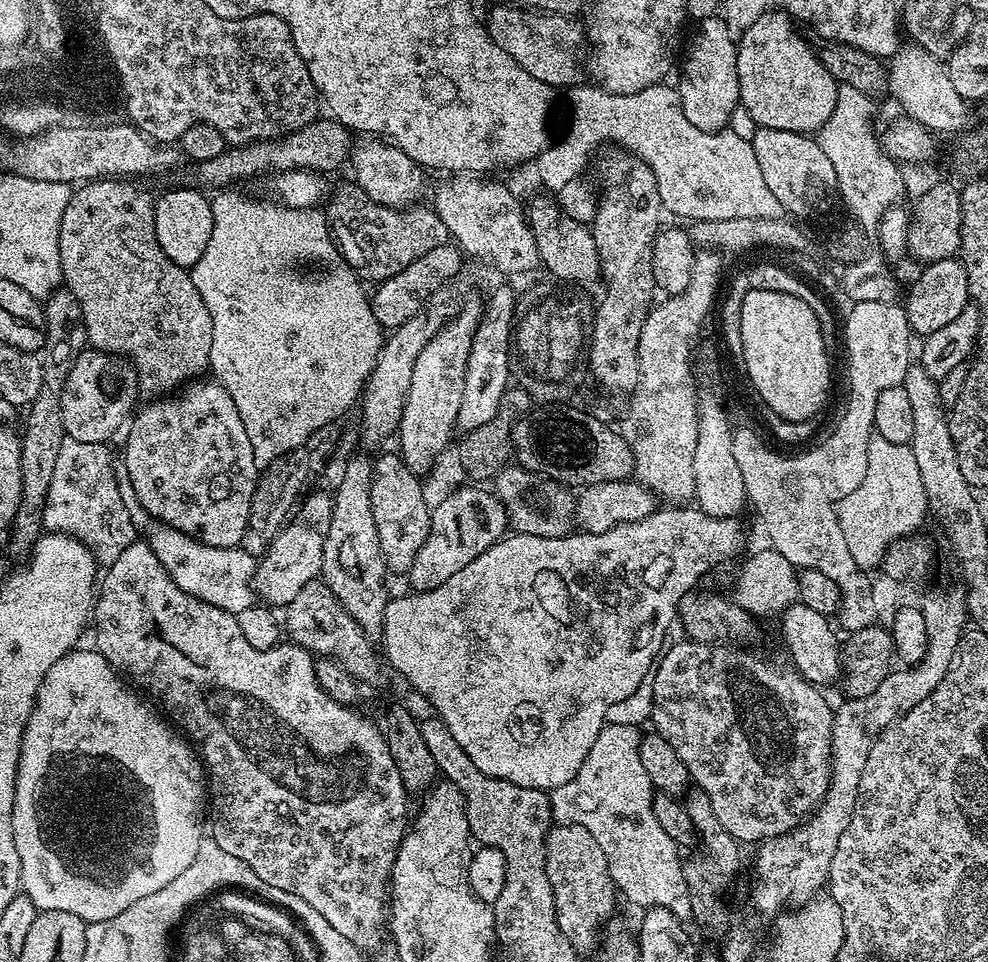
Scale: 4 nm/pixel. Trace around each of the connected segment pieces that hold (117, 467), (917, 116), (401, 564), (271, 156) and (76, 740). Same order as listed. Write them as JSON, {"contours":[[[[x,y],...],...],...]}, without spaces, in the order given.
{"contours":[[[[116,456],[113,457],[112,462],[120,500],[128,511],[132,526],[161,562],[162,567],[170,574],[172,580],[176,582],[176,585],[200,602],[218,607],[234,615],[253,607],[256,595],[251,582],[258,563],[255,555],[248,554],[240,546],[235,548],[210,546],[186,535],[185,532],[175,527],[162,523],[160,519],[150,514],[139,501],[138,494],[134,491],[134,484],[130,481],[130,472],[124,458]]],[[[911,46],[901,47],[887,61],[887,91],[904,107],[903,114],[909,121],[916,121],[922,127],[937,132],[952,132],[963,129],[964,121],[969,119],[969,105],[954,90],[950,82],[947,67],[937,57],[930,55],[925,48]]],[[[386,452],[373,461],[370,506],[385,569],[403,575],[429,536],[432,508],[426,500],[421,479],[407,467],[399,453],[392,452]]],[[[317,118],[308,124],[291,130],[289,133],[269,137],[265,140],[251,141],[245,145],[231,147],[217,158],[203,161],[197,168],[199,178],[204,182],[218,180],[236,180],[244,176],[252,176],[264,170],[285,172],[305,169],[311,172],[330,170],[347,161],[350,151],[349,129],[341,126],[331,118]]],[[[73,650],[58,658],[58,662],[50,666],[47,678],[40,683],[37,702],[24,727],[25,741],[20,750],[23,763],[16,781],[12,829],[14,846],[20,859],[22,892],[33,900],[39,911],[66,910],[66,914],[78,914],[78,918],[88,924],[97,924],[102,922],[102,918],[116,916],[132,900],[162,891],[164,886],[169,885],[172,876],[176,876],[177,872],[184,869],[184,864],[192,860],[192,852],[196,851],[196,816],[200,816],[200,768],[196,768],[198,755],[192,752],[191,746],[187,744],[189,741],[171,723],[164,724],[165,717],[160,717],[150,705],[144,704],[143,695],[135,696],[123,684],[125,681],[121,673],[108,663],[108,659],[99,650],[80,651]]]]}

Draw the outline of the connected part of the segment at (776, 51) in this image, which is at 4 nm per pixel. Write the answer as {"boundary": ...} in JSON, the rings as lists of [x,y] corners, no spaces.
{"boundary":[[[767,10],[738,40],[737,52],[737,78],[740,83],[739,103],[748,111],[748,116],[753,120],[753,125],[774,130],[790,130],[791,132],[803,132],[815,134],[834,114],[834,102],[836,101],[837,82],[822,66],[822,62],[816,57],[813,45],[807,44],[796,33],[797,25],[793,17],[783,10]]]}

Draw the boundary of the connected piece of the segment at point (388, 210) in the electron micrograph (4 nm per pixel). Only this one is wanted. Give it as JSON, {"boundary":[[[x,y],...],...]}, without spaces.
{"boundary":[[[356,190],[338,193],[333,198],[332,204],[332,212],[336,217],[331,217],[330,228],[342,245],[344,259],[352,265],[353,269],[361,277],[367,278],[369,276],[370,279],[374,280],[373,282],[381,282],[394,274],[398,274],[399,271],[405,270],[406,266],[410,266],[416,258],[420,258],[422,254],[426,254],[428,250],[449,243],[450,240],[442,218],[438,218],[436,211],[428,206],[425,206],[425,208],[416,208],[417,206],[403,208],[382,205],[365,198]]]}

